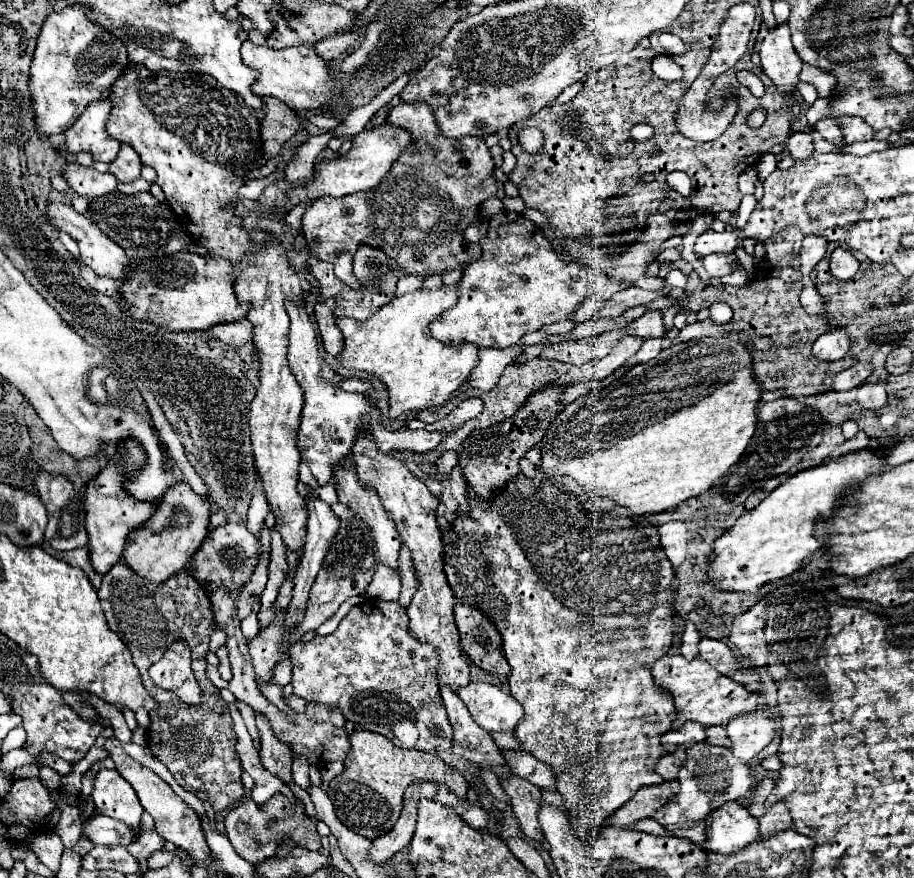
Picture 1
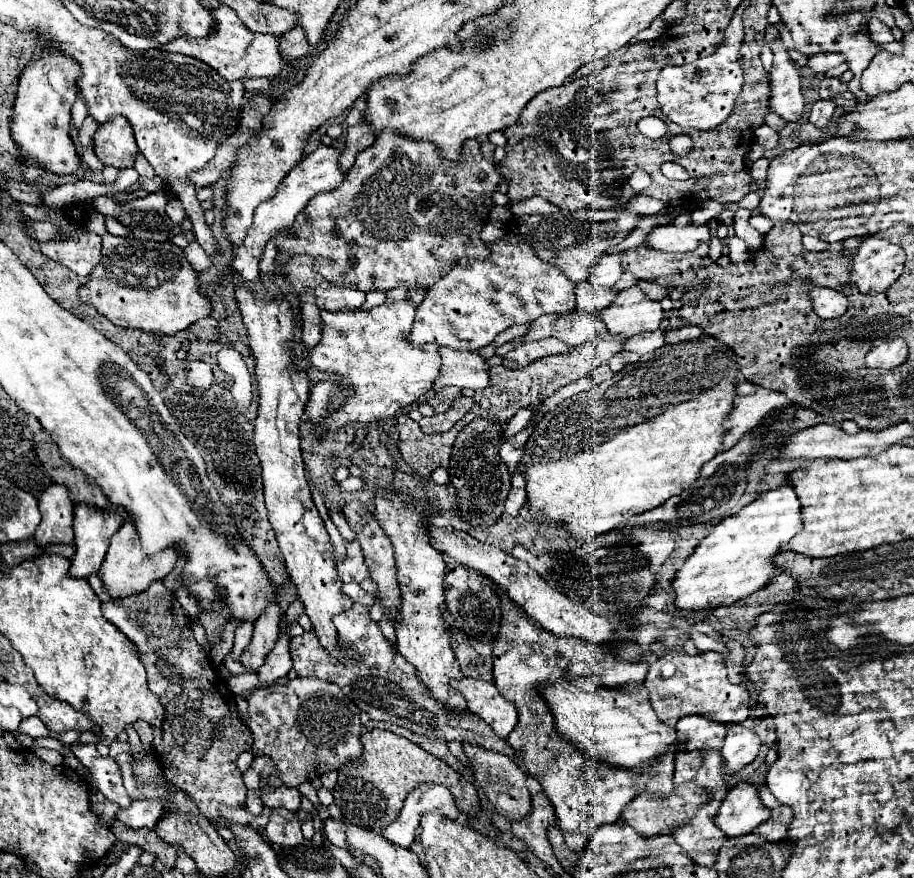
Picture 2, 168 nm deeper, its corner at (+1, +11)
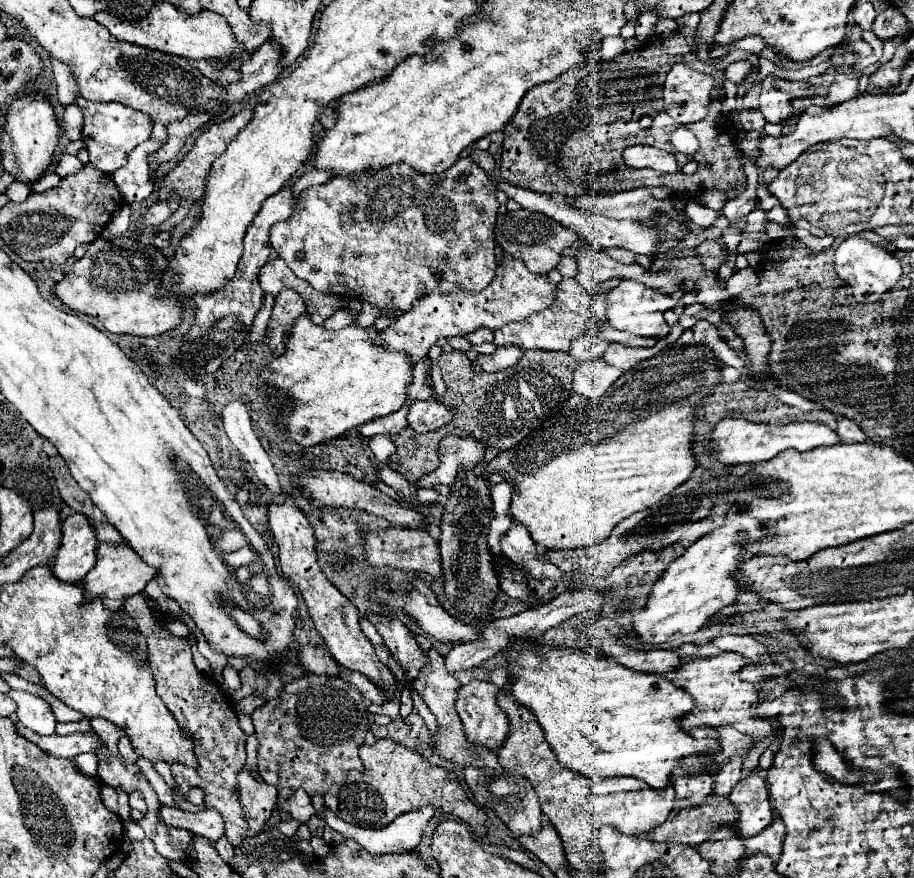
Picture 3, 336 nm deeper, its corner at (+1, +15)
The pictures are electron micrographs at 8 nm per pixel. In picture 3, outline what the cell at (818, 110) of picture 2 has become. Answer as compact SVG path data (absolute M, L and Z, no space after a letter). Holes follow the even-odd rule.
M851 73L851 75L837 75L835 77L835 81L829 87L827 99L843 103L855 95L857 95L857 75Z

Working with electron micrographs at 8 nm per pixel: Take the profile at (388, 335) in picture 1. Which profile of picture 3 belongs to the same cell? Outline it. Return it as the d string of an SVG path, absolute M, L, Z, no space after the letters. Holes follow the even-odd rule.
M307 313L297 319L297 325L293 325L293 333L287 341L287 351L261 371L261 383L283 389L285 399L291 397L291 409L277 419L277 423L287 427L289 439L305 447L317 445L403 407L407 401L407 387L413 383L413 365L407 353L387 351L383 345L377 345L377 337L381 337L381 331L375 327L359 327L353 323L349 327L331 331L323 325L315 325Z

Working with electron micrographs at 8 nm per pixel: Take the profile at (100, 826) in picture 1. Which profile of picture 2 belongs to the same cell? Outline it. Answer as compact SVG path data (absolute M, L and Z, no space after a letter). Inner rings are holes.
M163 799L133 801L129 809L121 809L117 813L117 819L131 829L141 829L141 827L155 829L157 821L165 815L165 811L167 811L167 805Z

